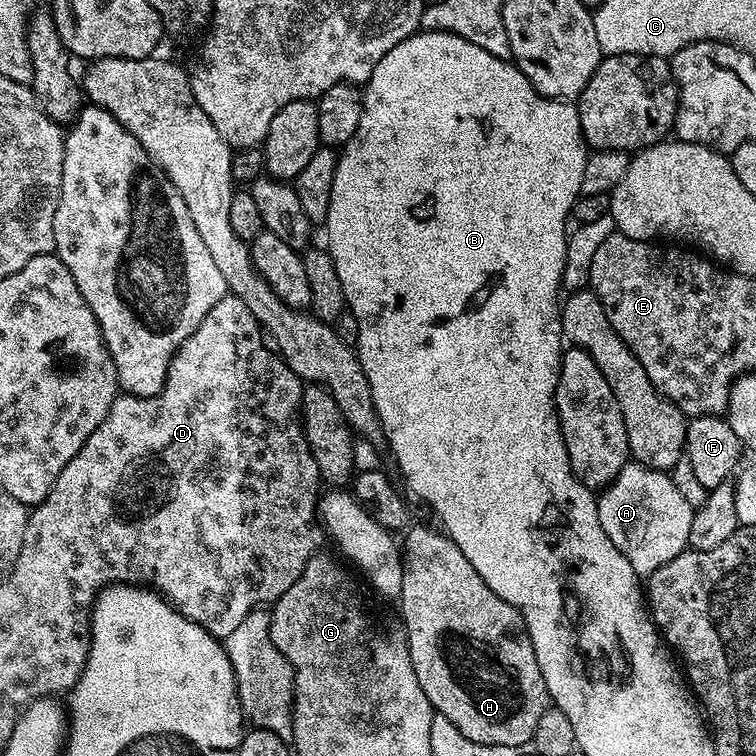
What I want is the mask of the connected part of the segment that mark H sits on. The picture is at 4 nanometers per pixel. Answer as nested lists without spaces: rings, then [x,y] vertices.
[[[413,523],[403,533],[405,536],[404,542],[402,540],[402,588],[398,605],[400,616],[404,619],[402,631],[408,640],[410,662],[414,666],[414,674],[418,674],[418,686],[422,686],[426,698],[430,698],[433,713],[450,718],[450,722],[454,722],[454,726],[458,726],[458,730],[462,730],[462,734],[470,738],[470,742],[482,742],[490,746],[514,746],[518,749],[531,745],[534,730],[538,730],[538,718],[542,718],[542,714],[550,707],[550,701],[546,690],[546,678],[542,678],[542,670],[538,670],[538,658],[534,658],[534,646],[528,637],[528,627],[520,610],[510,606],[510,602],[498,598],[498,594],[494,594],[494,590],[490,590],[490,586],[482,582],[478,570],[470,566],[466,554],[462,554],[462,550],[458,550],[456,543],[439,527],[427,528],[424,524],[415,524]]]

